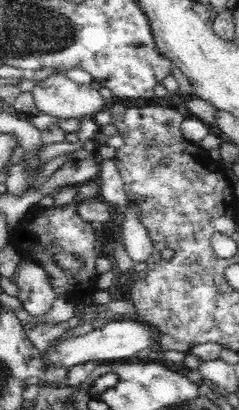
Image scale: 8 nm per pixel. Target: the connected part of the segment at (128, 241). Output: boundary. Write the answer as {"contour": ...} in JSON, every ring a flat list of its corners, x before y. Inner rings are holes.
{"contour":[[129,198,124,215,126,218,122,222,121,234,125,249,134,262,147,262,153,250,152,239,148,229,139,222,137,206]]}

